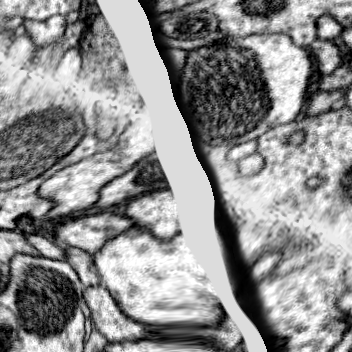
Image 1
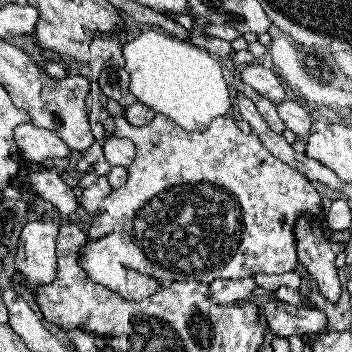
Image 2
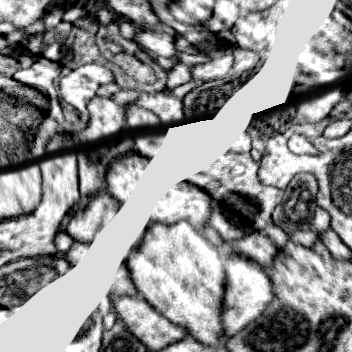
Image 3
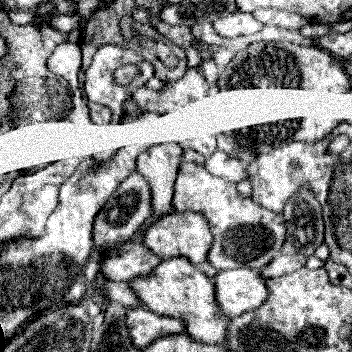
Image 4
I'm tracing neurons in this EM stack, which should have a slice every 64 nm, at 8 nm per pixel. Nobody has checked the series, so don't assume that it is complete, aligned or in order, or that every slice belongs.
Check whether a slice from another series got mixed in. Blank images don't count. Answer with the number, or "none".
2

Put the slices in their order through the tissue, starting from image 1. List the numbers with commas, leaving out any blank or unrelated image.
1, 3, 4

